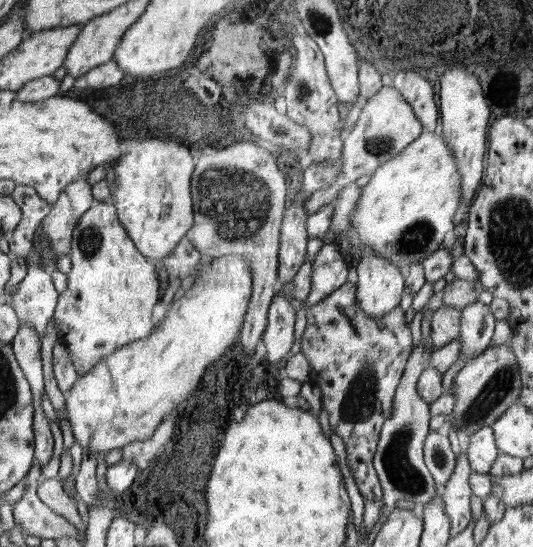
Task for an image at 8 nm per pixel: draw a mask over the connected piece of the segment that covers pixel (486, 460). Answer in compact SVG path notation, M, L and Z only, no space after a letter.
M490 425L470 437L467 456L474 472L488 474L499 452Z

